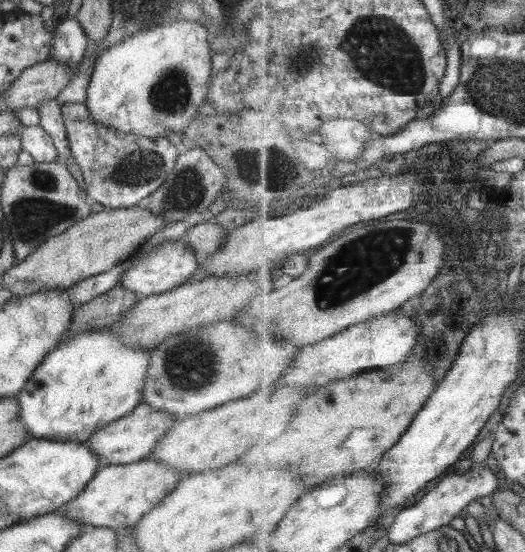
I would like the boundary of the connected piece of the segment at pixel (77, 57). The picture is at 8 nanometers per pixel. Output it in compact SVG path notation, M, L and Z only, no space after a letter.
M67 16L62 21L55 21L51 57L70 67L77 67L86 52L89 42L81 25L75 17Z

